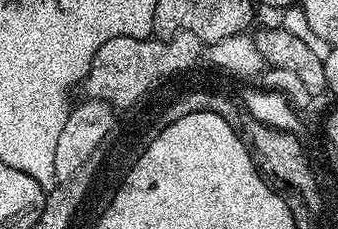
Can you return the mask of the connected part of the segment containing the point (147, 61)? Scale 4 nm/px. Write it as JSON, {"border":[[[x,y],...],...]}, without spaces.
{"border":[[[179,32],[172,38],[127,38],[126,36],[111,38],[111,42],[103,42],[103,46],[99,46],[91,70],[85,75],[84,80],[98,96],[108,96],[111,100],[117,100],[117,103],[128,103],[130,100],[137,99],[137,96],[157,77],[163,75],[176,77],[177,69],[182,72],[188,71],[191,66],[190,61],[197,54],[197,47],[202,44],[202,37],[195,32]]]}

